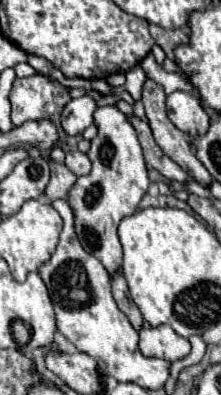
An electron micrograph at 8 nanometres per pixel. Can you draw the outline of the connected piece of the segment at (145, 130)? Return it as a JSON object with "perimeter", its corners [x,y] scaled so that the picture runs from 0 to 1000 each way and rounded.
{"perimeter":[[[575,294],[575,304],[593,309],[593,319],[611,324],[620,344],[629,344],[629,359],[638,359],[638,375],[647,375],[647,390],[656,390],[656,405],[665,415],[683,415],[710,435],[729,435],[756,456],[792,456],[792,461],[873,461],[873,451],[828,430],[810,425],[765,395],[747,395],[729,385],[729,375],[701,365],[692,354],[692,339],[683,339],[683,324],[674,314],[629,299],[629,294]]]}

